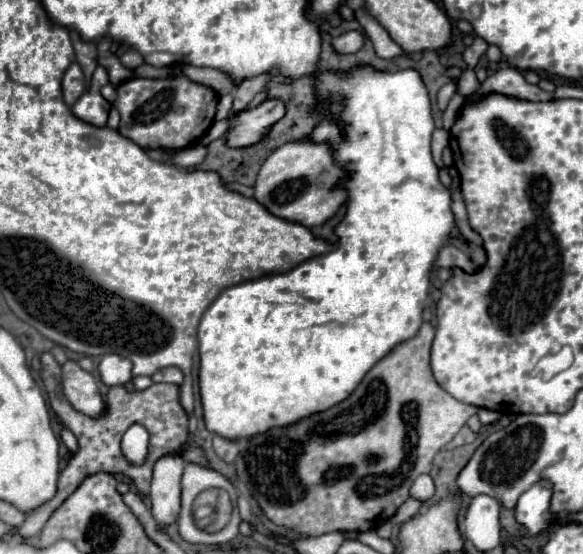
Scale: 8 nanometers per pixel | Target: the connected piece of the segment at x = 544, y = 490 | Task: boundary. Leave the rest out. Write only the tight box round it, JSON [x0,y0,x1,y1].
[514,481,554,537]

